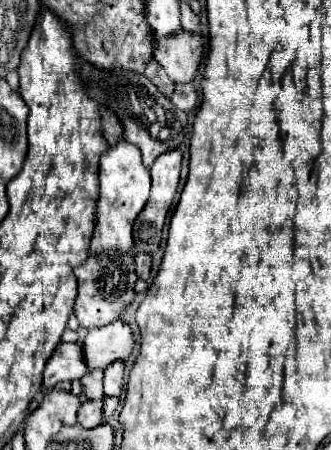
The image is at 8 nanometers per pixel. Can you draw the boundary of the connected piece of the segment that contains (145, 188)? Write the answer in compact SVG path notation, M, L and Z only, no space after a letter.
M118 142L100 158L100 198L98 198L98 220L90 244L92 254L104 252L124 252L130 254L134 250L132 226L136 216L148 202L150 194L150 170L142 164L142 156L138 148L130 142Z

